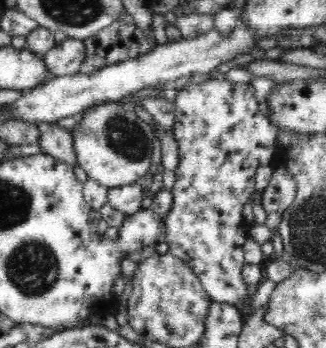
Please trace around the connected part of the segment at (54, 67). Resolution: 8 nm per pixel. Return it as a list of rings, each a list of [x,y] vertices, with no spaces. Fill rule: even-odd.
[[[67,39],[54,45],[54,48],[42,56],[45,65],[49,68],[44,83],[52,82],[57,76],[78,73],[85,58],[86,49],[83,40]]]

